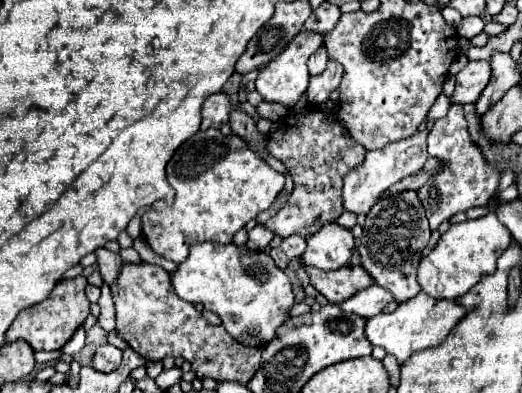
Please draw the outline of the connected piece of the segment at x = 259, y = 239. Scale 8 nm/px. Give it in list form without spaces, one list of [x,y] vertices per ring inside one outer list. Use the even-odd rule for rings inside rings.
[[[256,225],[252,231],[250,231],[250,237],[246,241],[246,249],[252,249],[252,251],[264,251],[268,247],[268,243],[272,241],[274,233],[270,229],[264,229],[262,225]]]

